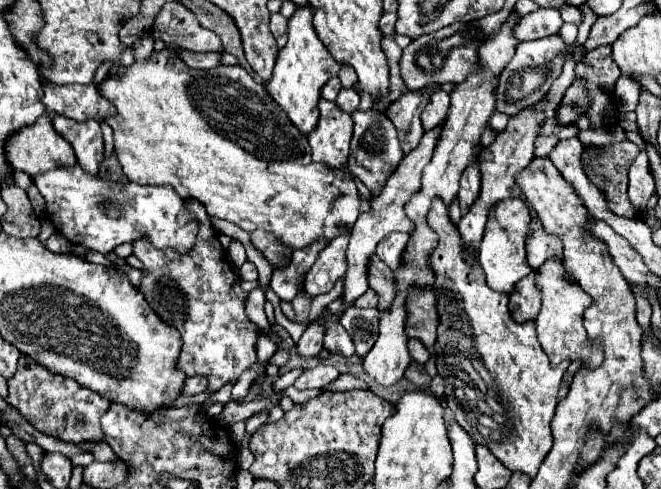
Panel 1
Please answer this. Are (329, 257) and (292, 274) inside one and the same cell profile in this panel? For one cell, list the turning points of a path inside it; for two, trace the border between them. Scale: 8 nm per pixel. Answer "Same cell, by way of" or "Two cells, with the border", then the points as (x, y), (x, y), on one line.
Two cells, with the border (304, 292), (304, 278), (317, 260), (318, 254), (328, 245), (328, 242)

